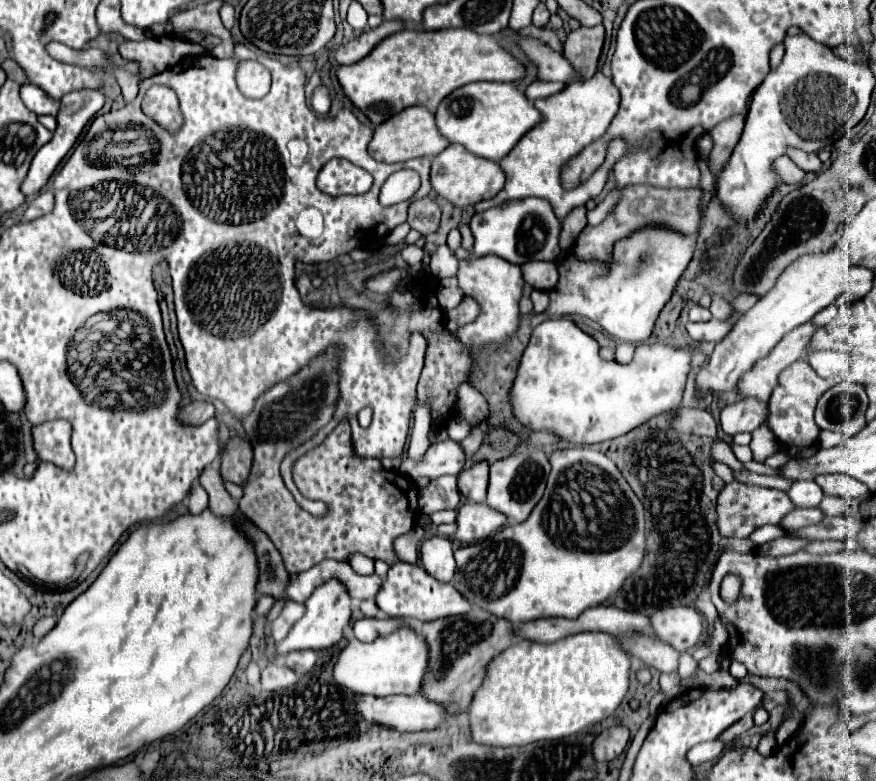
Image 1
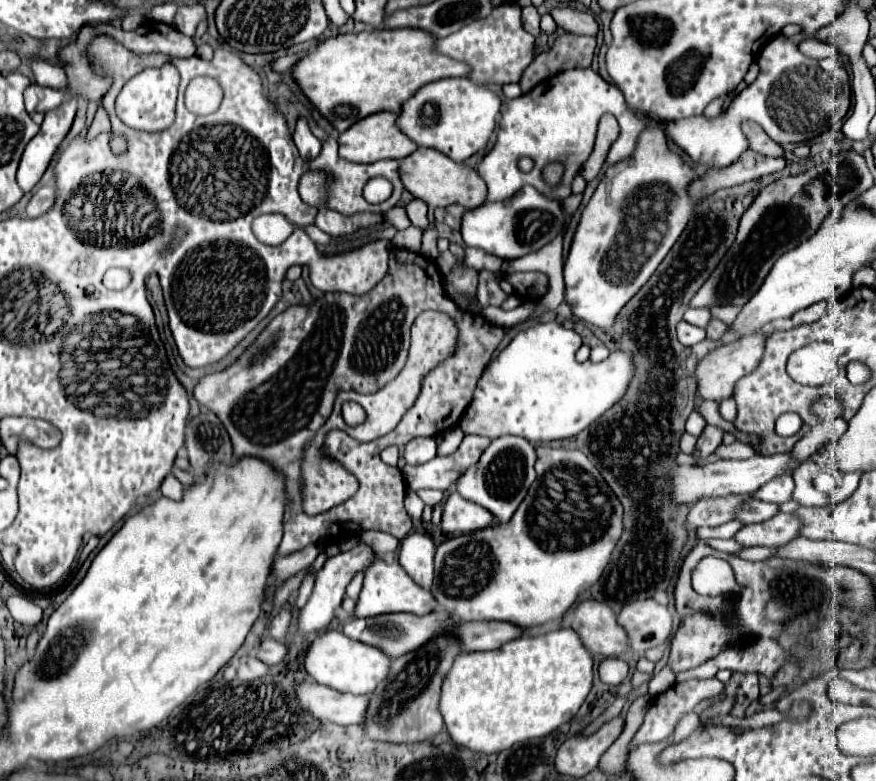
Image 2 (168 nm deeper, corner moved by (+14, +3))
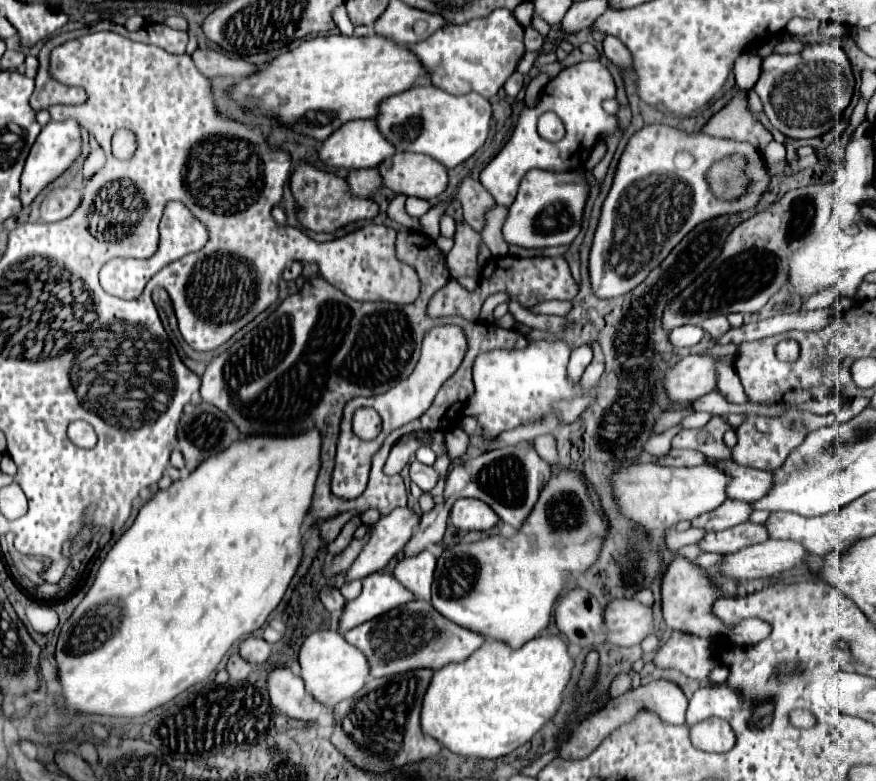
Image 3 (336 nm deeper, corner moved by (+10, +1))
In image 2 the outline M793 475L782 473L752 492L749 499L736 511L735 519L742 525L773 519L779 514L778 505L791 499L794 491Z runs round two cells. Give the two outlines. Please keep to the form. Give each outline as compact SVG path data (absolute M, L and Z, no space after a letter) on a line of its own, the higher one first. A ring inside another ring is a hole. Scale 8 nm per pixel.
M782 473L769 483L762 484L758 491L752 492L751 497L762 502L771 502L779 505L791 499L794 491L793 475Z
M750 497L736 511L735 519L741 522L742 525L748 525L773 519L776 514L779 514L777 504L762 502L762 500L756 500L754 497Z

